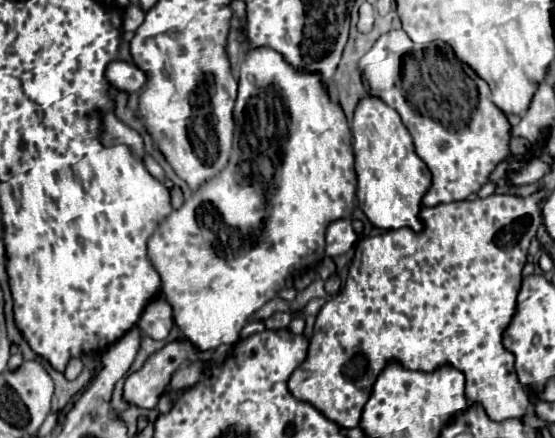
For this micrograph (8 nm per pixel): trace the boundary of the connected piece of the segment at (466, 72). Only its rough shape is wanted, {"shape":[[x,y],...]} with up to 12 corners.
{"shape":[[392,30],[368,88],[432,174],[422,206],[476,194],[512,126],[448,46]]}

